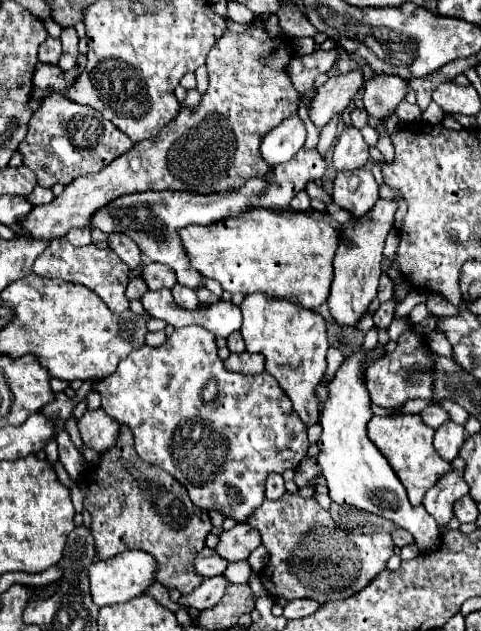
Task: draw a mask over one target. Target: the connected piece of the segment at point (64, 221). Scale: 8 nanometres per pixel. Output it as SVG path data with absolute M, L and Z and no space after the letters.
M264 19L252 21L244 33L234 33L230 29L212 45L206 67L208 67L208 91L202 95L198 107L184 107L156 135L156 139L134 143L132 151L126 151L118 159L114 159L108 167L98 173L84 175L74 179L70 185L64 187L62 195L58 195L50 205L34 207L24 219L22 225L30 231L32 239L58 239L64 237L72 227L88 227L88 219L120 195L128 193L142 193L142 191L164 191L164 189L178 189L178 191L194 191L194 193L216 193L216 191L230 191L242 187L250 177L264 177L270 167L260 157L260 143L268 131L278 127L288 115L296 113L298 107L298 91L288 75L288 63L296 55L294 43L290 43L284 35L270 35L264 27Z

